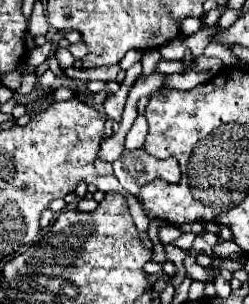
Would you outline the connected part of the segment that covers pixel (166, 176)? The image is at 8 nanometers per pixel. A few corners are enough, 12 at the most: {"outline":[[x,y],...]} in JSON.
{"outline":[[123,150],[113,174],[135,196],[143,184],[181,178],[175,158]]}

